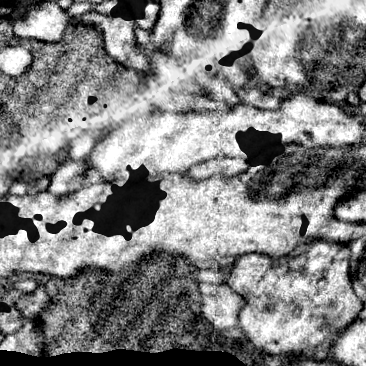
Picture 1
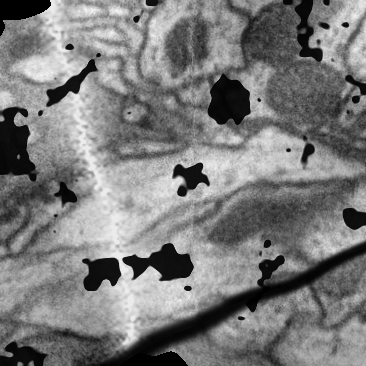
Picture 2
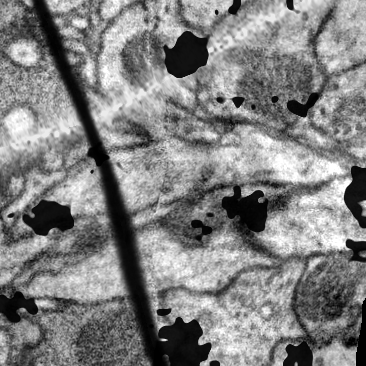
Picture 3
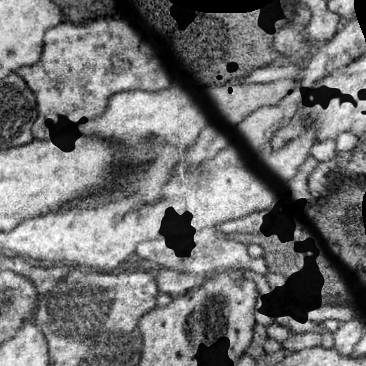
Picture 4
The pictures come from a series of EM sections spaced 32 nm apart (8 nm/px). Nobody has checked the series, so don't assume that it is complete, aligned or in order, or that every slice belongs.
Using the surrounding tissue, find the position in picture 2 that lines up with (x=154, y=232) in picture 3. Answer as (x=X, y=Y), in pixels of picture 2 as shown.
(x=194, y=232)

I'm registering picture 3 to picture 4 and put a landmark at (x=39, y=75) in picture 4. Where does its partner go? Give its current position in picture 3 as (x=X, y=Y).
(x=283, y=324)

